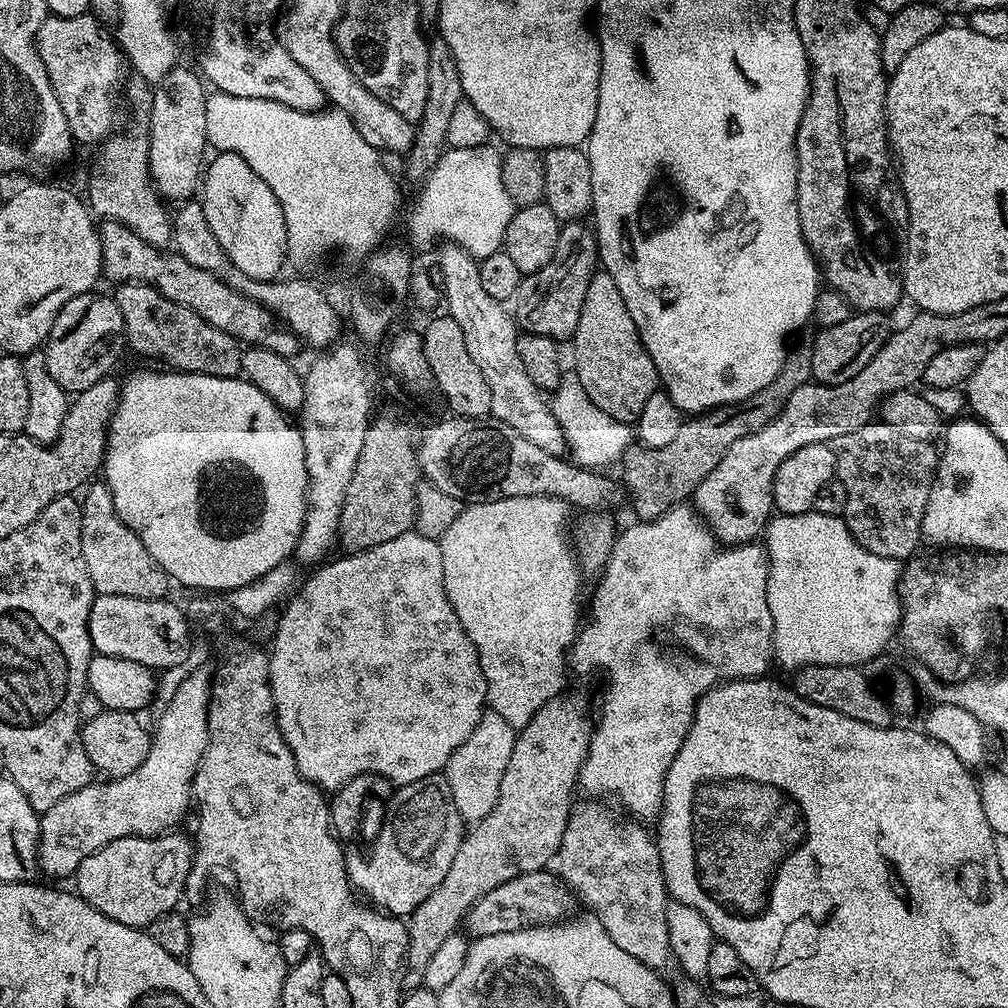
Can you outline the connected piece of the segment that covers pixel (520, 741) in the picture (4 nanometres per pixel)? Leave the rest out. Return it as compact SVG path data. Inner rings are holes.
M561 694L555 696L526 726L519 729L514 742L514 750L510 754L510 762L506 762L506 774L502 774L502 790L498 794L498 802L492 813L479 824L467 829L464 840L458 846L458 854L454 854L454 863L446 870L446 878L430 890L430 898L422 902L407 917L408 952L404 956L405 969L402 973L402 988L410 993L424 983L426 966L435 952L457 931L463 916L467 917L472 908L494 886L508 882L510 878L521 876L523 872L538 872L549 867L560 851L562 834L566 828L568 814L574 807L572 791L577 791L580 769L584 767L584 759L588 757L588 747L594 731L593 717L588 717L584 709L584 700L580 696Z

